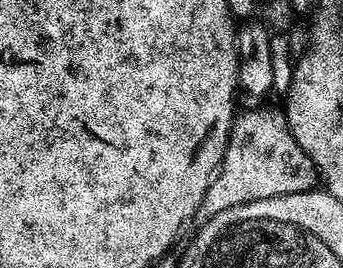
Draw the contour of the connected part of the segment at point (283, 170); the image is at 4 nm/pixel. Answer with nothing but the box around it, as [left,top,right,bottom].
[192,108,319,227]

